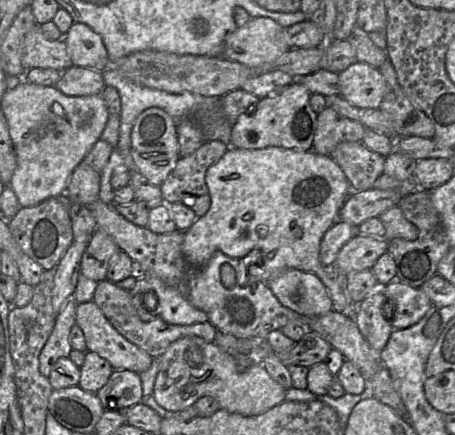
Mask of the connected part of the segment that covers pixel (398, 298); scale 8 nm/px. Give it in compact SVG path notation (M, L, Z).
M397 280L380 288L383 288L386 296L384 316L394 329L405 329L416 324L432 306L420 288L413 288Z

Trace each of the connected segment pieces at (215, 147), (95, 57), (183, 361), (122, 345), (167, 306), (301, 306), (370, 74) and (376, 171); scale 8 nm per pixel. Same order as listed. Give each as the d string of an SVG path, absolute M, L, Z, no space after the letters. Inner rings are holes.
M206 141L198 150L186 157L180 157L175 168L160 185L164 201L182 203L191 208L197 218L204 216L211 205L211 198L206 184L206 172L210 166L217 163L229 147L221 141Z
M74 22L64 35L72 65L103 72L110 60L102 37L88 25Z
M181 337L171 343L159 358L160 368L155 379L154 392L152 395L156 402L168 411L178 412L184 410L192 406L201 397L211 396L218 402L221 409L243 416L257 416L285 401L287 390L271 378L267 370L259 361L255 361L255 363L246 369L240 368L232 354L224 351L214 342L206 342L201 337ZM190 348L198 348L202 351L203 362L201 365L192 366L189 364L186 353Z
M93 301L77 304L76 325L84 334L87 351L107 360L114 370L140 374L151 366L152 357L122 336Z
M147 276L150 291L154 291L158 297L156 311L149 312L155 318L160 318L168 324L192 325L209 321L208 315L194 307L175 286L164 283L156 276Z
M288 269L267 284L282 305L301 315L317 317L333 310L326 287L313 273Z
M367 63L351 64L339 72L340 96L359 108L379 108L386 83L378 68Z
M341 142L330 156L344 172L352 192L373 188L375 180L383 174L385 157L361 142Z

